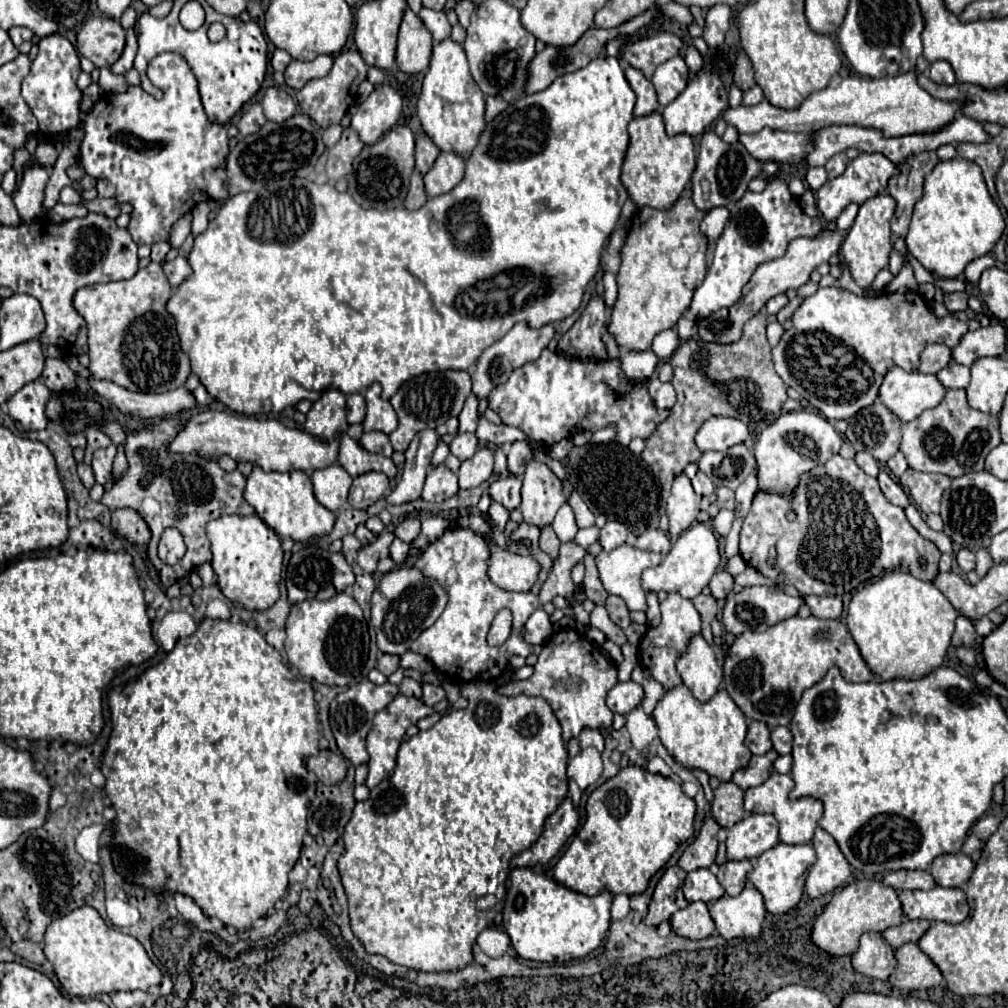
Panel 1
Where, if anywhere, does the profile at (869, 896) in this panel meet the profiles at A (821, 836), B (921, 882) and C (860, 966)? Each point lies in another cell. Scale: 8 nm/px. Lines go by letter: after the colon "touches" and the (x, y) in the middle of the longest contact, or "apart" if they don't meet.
A: touches (840, 887)
B: touches (887, 885)
C: touches (861, 936)

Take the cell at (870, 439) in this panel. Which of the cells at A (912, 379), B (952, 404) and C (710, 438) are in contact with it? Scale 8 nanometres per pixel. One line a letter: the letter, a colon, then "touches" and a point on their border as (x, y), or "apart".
A: touches (889, 409)
B: touches (901, 436)
C: apart

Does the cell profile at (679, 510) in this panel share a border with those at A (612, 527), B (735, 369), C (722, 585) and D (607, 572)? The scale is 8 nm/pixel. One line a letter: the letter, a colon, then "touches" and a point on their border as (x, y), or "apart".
A: apart
B: touches (672, 485)
C: apart
D: apart

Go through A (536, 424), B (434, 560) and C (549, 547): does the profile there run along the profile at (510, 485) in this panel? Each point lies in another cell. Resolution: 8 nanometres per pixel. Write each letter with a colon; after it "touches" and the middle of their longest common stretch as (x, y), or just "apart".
A: apart
B: apart
C: apart

